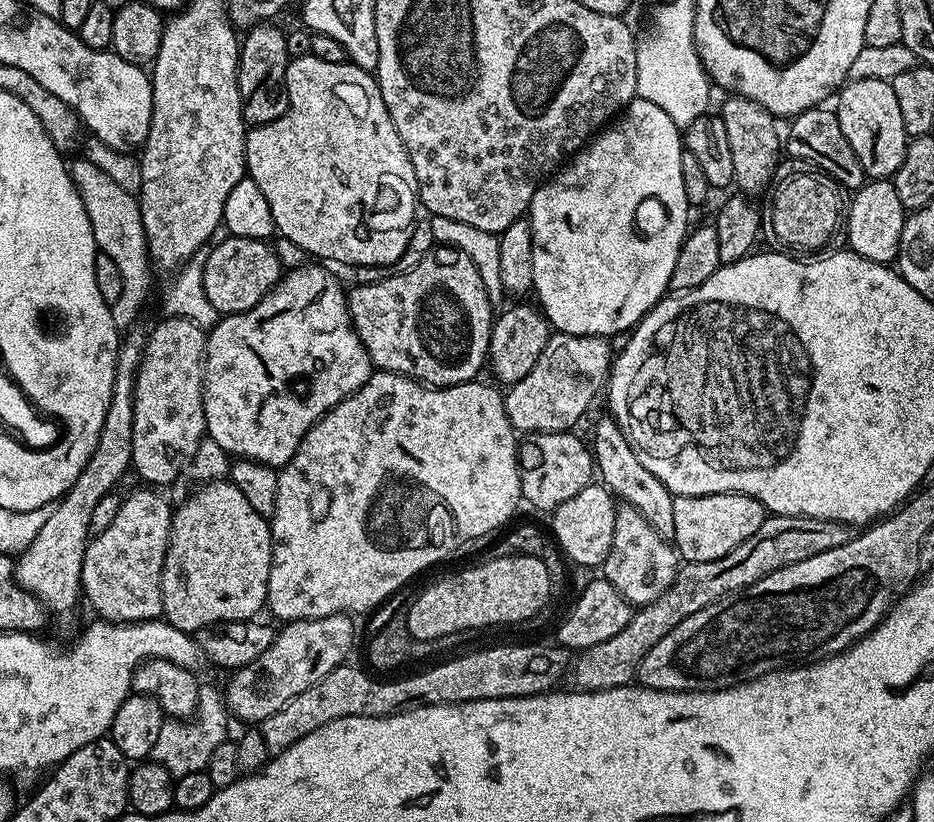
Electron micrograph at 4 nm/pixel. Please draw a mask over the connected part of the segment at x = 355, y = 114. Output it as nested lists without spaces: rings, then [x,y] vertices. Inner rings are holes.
[[[300,54],[298,58],[289,59],[283,69],[282,78],[288,86],[288,113],[275,120],[273,124],[256,126],[246,136],[246,172],[251,180],[259,185],[260,189],[268,196],[272,203],[272,215],[276,217],[279,235],[285,241],[296,242],[301,250],[312,258],[324,260],[337,260],[340,264],[363,266],[365,268],[378,268],[381,266],[395,265],[395,260],[404,256],[408,248],[408,239],[411,238],[412,219],[418,212],[418,189],[414,166],[408,157],[406,146],[386,110],[386,102],[380,93],[377,77],[371,71],[360,68],[357,64],[345,62],[331,64],[322,62],[322,58],[311,54]]]

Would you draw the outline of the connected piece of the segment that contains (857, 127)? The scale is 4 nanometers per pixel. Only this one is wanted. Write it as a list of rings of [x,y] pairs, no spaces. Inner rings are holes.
[[[878,78],[848,80],[839,89],[835,100],[834,111],[838,126],[842,126],[842,134],[846,134],[846,142],[850,142],[865,173],[872,178],[895,177],[904,161],[904,152],[908,148],[910,137],[906,134],[906,126],[902,126],[898,98],[891,83]]]

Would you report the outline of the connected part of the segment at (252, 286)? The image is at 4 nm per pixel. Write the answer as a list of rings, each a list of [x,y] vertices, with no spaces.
[[[229,235],[209,256],[203,257],[204,273],[202,286],[206,290],[206,298],[210,298],[210,306],[218,314],[232,316],[236,312],[245,312],[275,288],[282,275],[280,260],[276,252],[263,240],[251,240],[245,236]]]

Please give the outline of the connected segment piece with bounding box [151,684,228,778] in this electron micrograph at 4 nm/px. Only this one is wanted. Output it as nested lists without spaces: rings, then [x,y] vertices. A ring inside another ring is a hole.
[[[204,684],[201,687],[198,686],[196,691],[192,717],[166,720],[152,751],[151,759],[155,763],[163,765],[174,778],[182,774],[196,773],[207,769],[214,750],[225,743],[228,738],[226,736],[228,714],[219,689],[216,690],[210,684]]]

